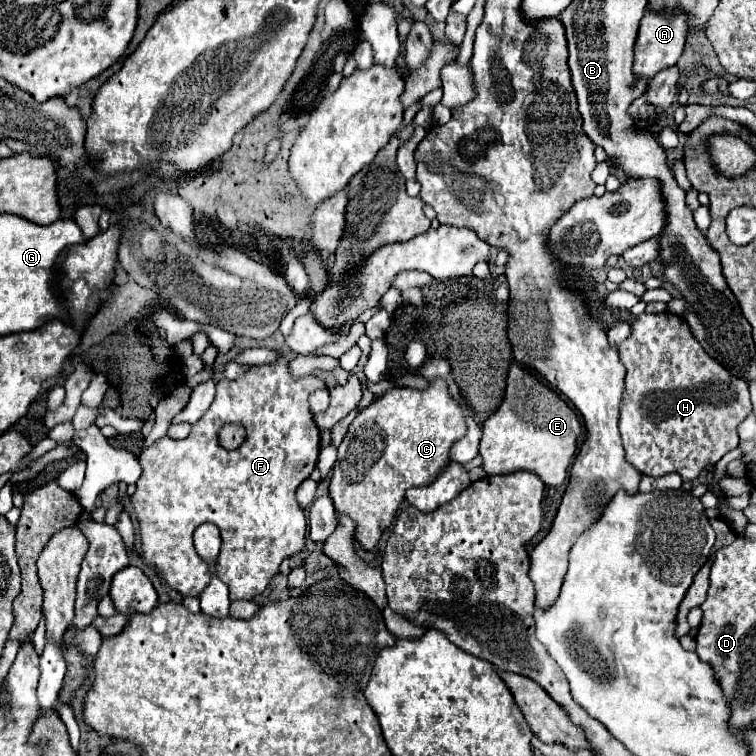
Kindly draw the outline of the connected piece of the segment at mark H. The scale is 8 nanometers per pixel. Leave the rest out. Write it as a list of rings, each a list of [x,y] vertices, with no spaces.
[[[642,313],[634,319],[632,323],[632,335],[618,347],[618,355],[622,365],[626,367],[626,391],[624,391],[624,399],[622,399],[622,407],[620,407],[620,433],[622,433],[622,443],[624,443],[624,451],[626,451],[626,461],[632,463],[642,475],[652,475],[652,477],[664,477],[668,473],[678,473],[684,481],[694,481],[698,477],[698,473],[708,467],[708,465],[716,465],[728,451],[738,447],[738,433],[736,427],[750,415],[752,411],[752,403],[750,403],[750,391],[748,391],[748,383],[732,377],[730,373],[726,373],[726,369],[722,369],[722,365],[718,361],[714,361],[704,349],[702,345],[694,339],[694,335],[690,333],[686,321],[674,313],[658,313],[658,315],[648,315]]]

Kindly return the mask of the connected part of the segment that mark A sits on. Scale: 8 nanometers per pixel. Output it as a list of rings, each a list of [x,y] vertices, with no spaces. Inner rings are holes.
[[[646,9],[642,21],[640,21],[640,33],[638,33],[638,41],[636,41],[636,49],[634,49],[634,73],[636,77],[654,77],[658,71],[674,65],[678,61],[678,57],[684,51],[686,45],[686,37],[688,37],[688,19],[686,13],[680,9],[676,9],[676,13],[662,13],[662,11],[650,11]]]

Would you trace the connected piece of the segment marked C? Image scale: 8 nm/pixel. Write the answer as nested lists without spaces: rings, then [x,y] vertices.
[[[434,381],[426,391],[412,387],[394,387],[384,395],[376,397],[360,415],[350,423],[350,429],[342,443],[338,445],[338,461],[332,469],[330,497],[338,515],[346,515],[356,523],[354,539],[366,549],[372,551],[386,527],[390,527],[394,513],[398,511],[406,489],[420,487],[430,483],[450,461],[450,447],[466,435],[464,413],[456,401],[450,399],[446,383]]]

